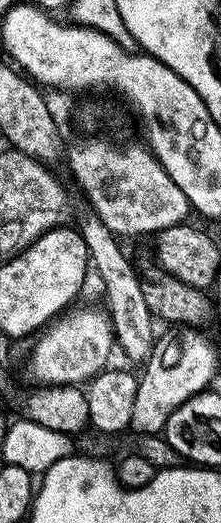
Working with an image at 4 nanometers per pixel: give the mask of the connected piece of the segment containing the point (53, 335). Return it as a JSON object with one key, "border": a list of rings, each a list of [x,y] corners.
{"border":[[[103,308],[75,309],[61,316],[35,338],[36,346],[28,357],[28,365],[36,372],[36,381],[41,386],[83,386],[104,372],[112,349],[114,353],[112,319],[109,314]]]}

